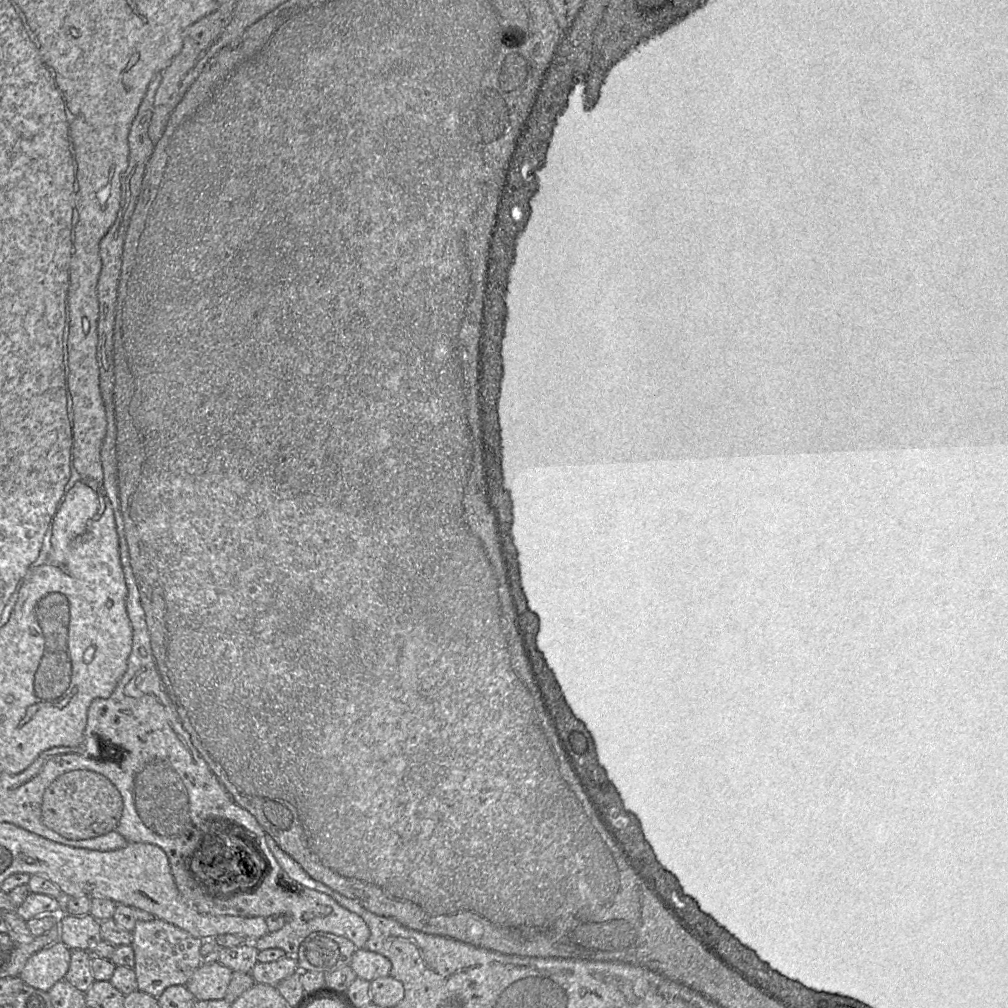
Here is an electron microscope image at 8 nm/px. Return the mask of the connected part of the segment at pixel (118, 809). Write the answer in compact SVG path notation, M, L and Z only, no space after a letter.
M80 769L62 774L45 790L41 821L49 829L71 840L98 837L115 831L123 811L119 790L104 775Z

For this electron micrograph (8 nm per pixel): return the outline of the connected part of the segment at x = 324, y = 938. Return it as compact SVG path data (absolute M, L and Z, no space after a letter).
M324 931L312 932L299 946L295 958L298 971L328 973L348 966L356 950L346 937Z

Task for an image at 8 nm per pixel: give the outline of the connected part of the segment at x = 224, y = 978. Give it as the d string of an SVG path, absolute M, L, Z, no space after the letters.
M218 961L201 964L187 981L186 987L196 1000L224 999L232 972Z

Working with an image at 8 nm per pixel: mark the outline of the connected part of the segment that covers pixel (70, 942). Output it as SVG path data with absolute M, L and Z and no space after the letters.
M90 913L60 915L60 941L70 950L88 951L101 940L100 921Z

